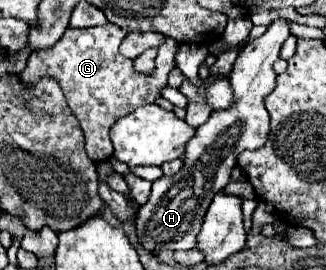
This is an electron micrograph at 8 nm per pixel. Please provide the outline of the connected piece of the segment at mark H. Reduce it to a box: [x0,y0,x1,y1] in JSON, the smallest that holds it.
[136,18,292,252]

